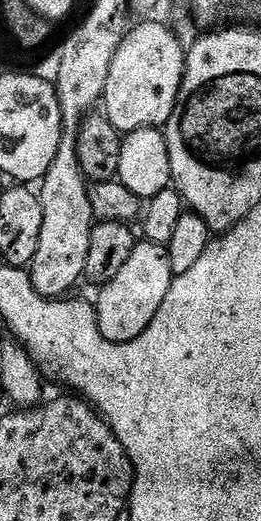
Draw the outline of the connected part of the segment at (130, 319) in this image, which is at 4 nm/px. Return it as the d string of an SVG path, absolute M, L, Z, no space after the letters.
M137 242L130 258L122 265L122 270L118 270L118 274L114 274L114 278L110 278L110 282L99 289L100 297L94 300L98 330L102 330L102 338L121 344L141 336L146 326L154 322L158 306L166 302L166 294L170 294L173 279L167 247Z

